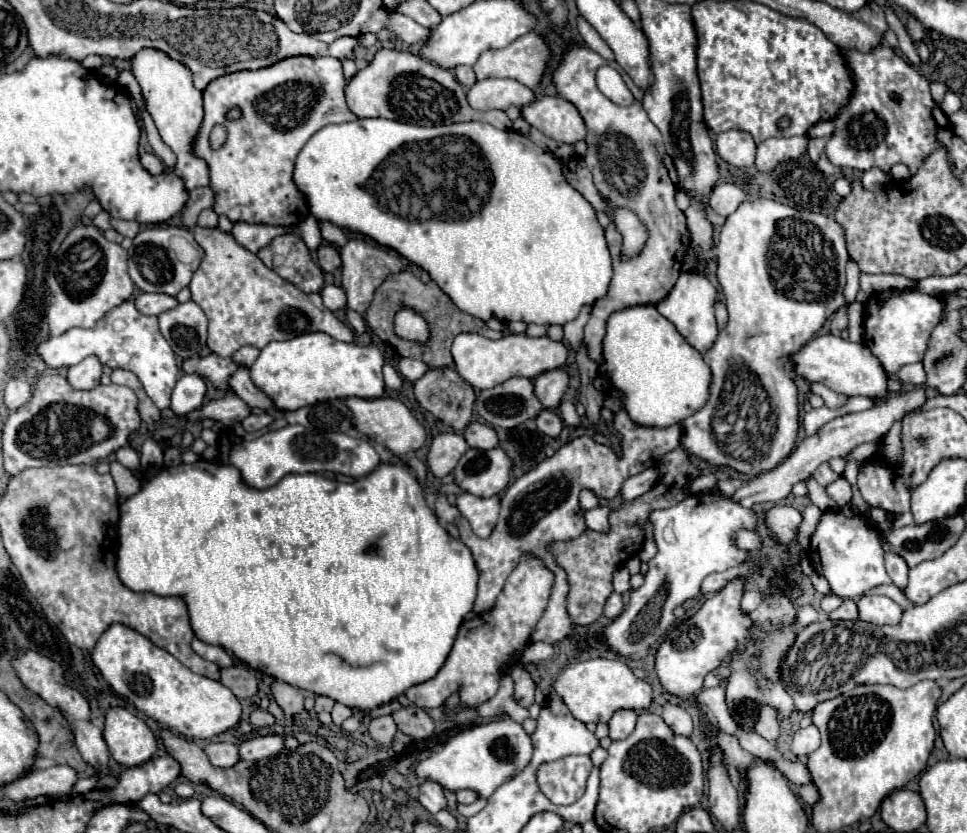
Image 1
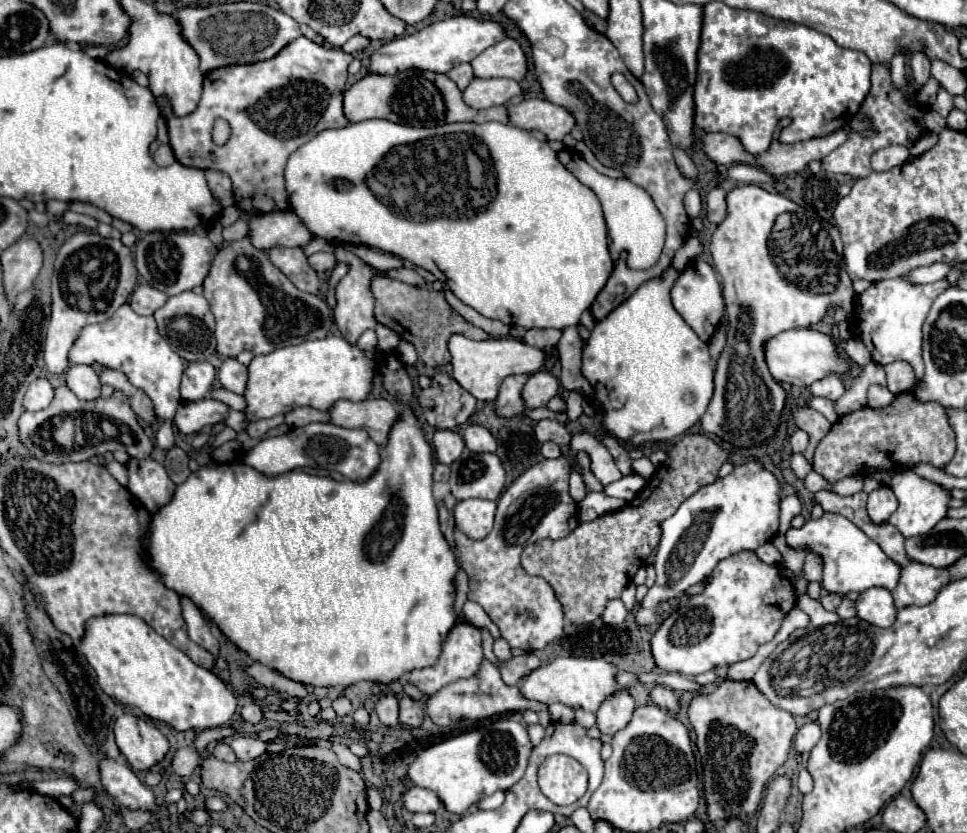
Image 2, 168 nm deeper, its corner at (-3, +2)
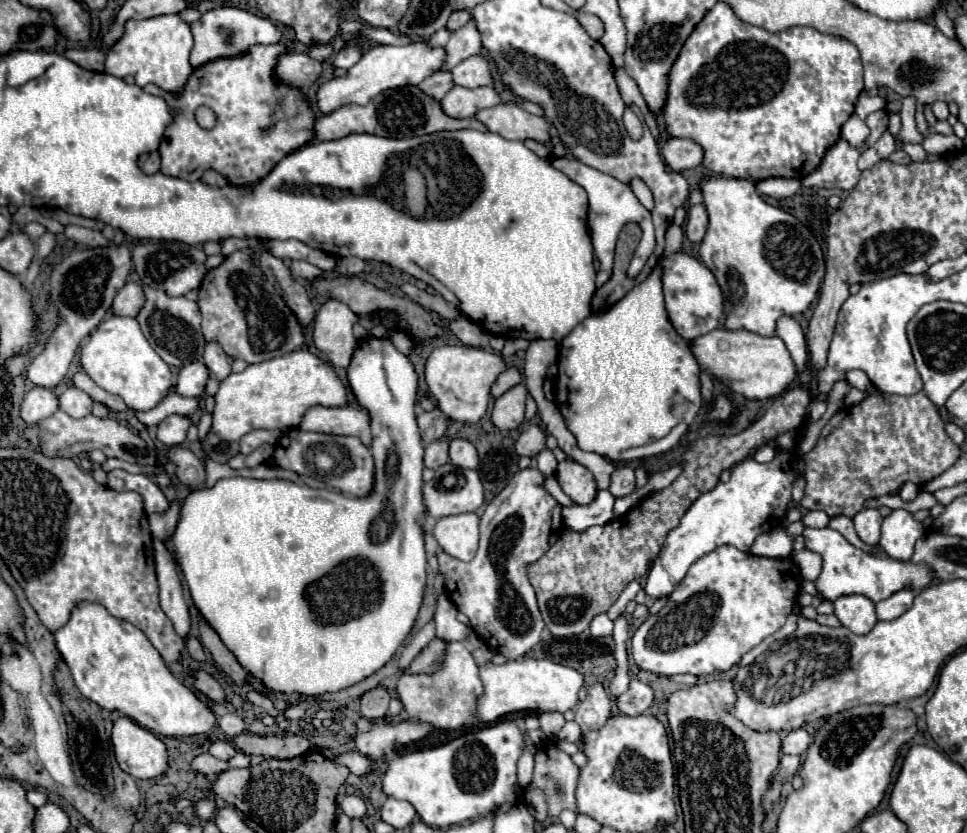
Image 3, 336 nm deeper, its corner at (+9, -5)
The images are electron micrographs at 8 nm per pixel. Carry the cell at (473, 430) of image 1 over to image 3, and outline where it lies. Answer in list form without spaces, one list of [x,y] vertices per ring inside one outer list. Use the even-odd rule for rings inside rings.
[[[452,439],[450,441],[450,463],[462,469],[476,469],[478,467],[476,447],[464,439]]]

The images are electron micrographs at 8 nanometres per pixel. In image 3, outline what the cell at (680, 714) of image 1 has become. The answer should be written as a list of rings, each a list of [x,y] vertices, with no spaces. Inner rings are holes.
[[[632,679],[628,691],[616,699],[616,705],[620,713],[634,717],[634,715],[642,715],[652,705],[652,701],[654,701],[652,689],[646,683]]]

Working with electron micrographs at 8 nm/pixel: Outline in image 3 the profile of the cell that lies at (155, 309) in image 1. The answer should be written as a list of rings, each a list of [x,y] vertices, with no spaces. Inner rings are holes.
[[[126,283],[114,297],[112,301],[112,311],[114,315],[126,315],[126,317],[136,317],[136,311],[144,305],[144,291],[138,283]]]

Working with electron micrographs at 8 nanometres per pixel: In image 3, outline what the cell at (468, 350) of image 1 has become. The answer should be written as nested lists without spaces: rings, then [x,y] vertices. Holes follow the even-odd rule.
[[[442,345],[432,349],[426,359],[426,383],[436,407],[450,419],[466,425],[474,425],[486,413],[491,397],[490,390],[500,371],[504,371],[504,361],[498,353],[488,353],[486,349],[466,347],[466,345]]]

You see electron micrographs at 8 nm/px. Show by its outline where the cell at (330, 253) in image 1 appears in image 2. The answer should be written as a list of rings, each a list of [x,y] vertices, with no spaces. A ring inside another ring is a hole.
[[[316,252],[312,256],[308,256],[308,262],[312,264],[312,268],[316,272],[326,272],[326,270],[334,270],[334,266],[338,264],[336,256],[332,252]]]

